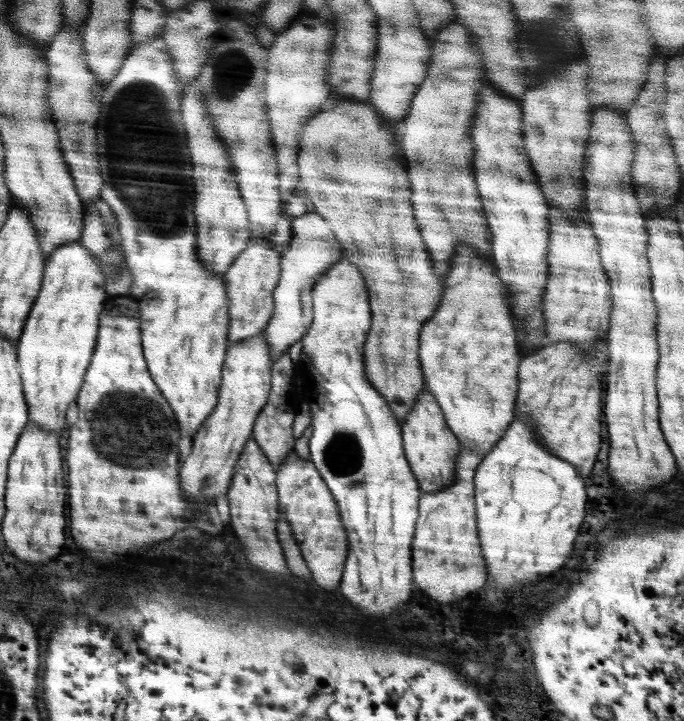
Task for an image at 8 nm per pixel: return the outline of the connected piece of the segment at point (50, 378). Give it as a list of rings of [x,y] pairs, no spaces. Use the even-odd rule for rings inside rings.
[[[82,240],[58,248],[58,251],[54,251],[54,255],[47,260],[45,286],[38,297],[29,322],[26,323],[19,348],[25,394],[30,405],[30,421],[40,423],[48,431],[61,434],[68,426],[66,414],[72,402],[79,400],[81,391],[85,387],[86,373],[93,363],[101,335],[102,312],[108,307],[108,300],[111,297],[107,288],[108,283],[101,257],[86,247]]]

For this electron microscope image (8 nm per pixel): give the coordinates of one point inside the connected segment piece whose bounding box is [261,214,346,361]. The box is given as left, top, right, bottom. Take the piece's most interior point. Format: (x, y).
(307, 257)

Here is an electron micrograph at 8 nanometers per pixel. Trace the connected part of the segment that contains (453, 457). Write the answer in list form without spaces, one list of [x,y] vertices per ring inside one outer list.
[[[425,383],[422,394],[418,397],[417,406],[410,410],[407,420],[401,424],[404,428],[405,456],[409,459],[414,475],[420,481],[421,495],[440,491],[454,483],[457,476],[457,460],[461,456],[460,441],[449,427],[444,411],[426,385],[428,383]]]

